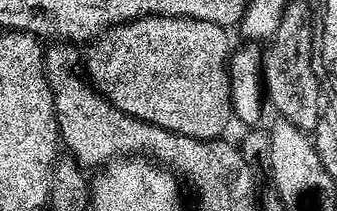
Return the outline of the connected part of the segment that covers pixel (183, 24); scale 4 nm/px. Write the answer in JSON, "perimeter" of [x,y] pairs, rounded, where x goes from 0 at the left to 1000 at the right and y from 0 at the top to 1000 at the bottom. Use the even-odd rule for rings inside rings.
{"perimeter":[[[407,81],[398,100],[338,118],[285,180],[279,232],[264,251],[258,365],[276,417],[353,526],[510,630],[638,668],[671,645],[668,607],[694,569],[674,303],[685,265],[680,156],[671,123],[602,90]]]}

